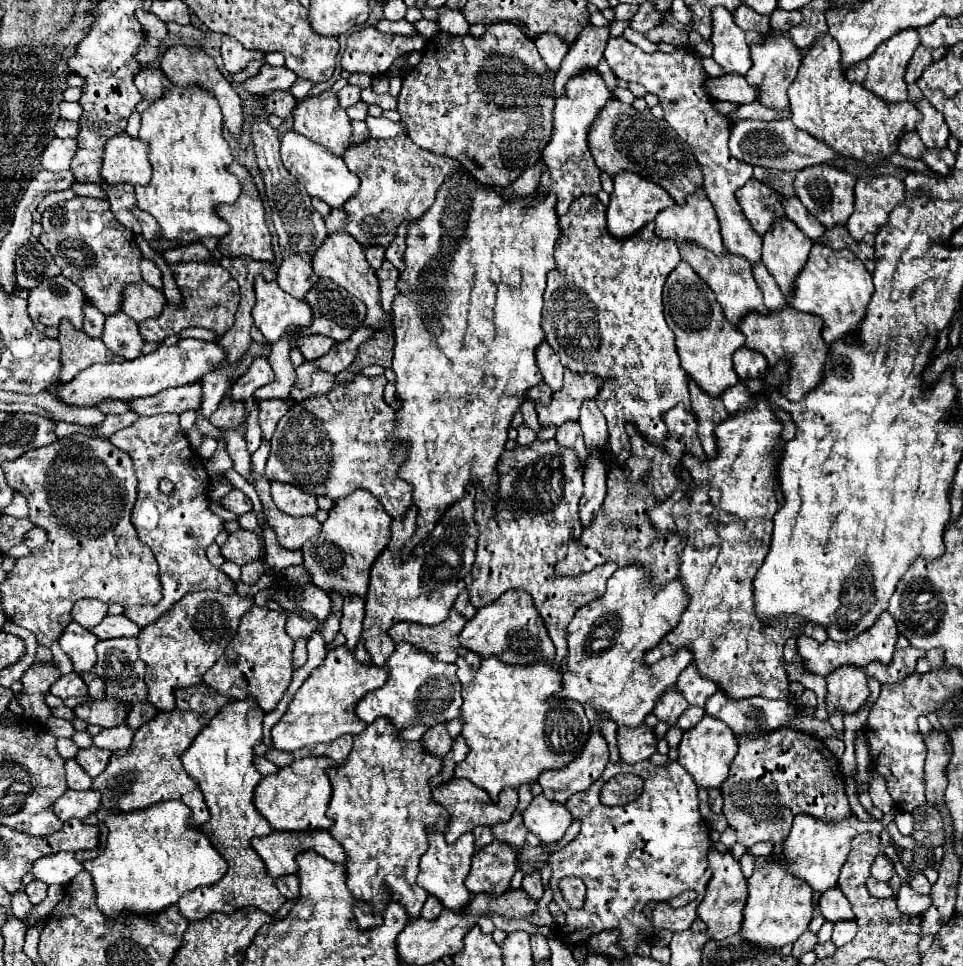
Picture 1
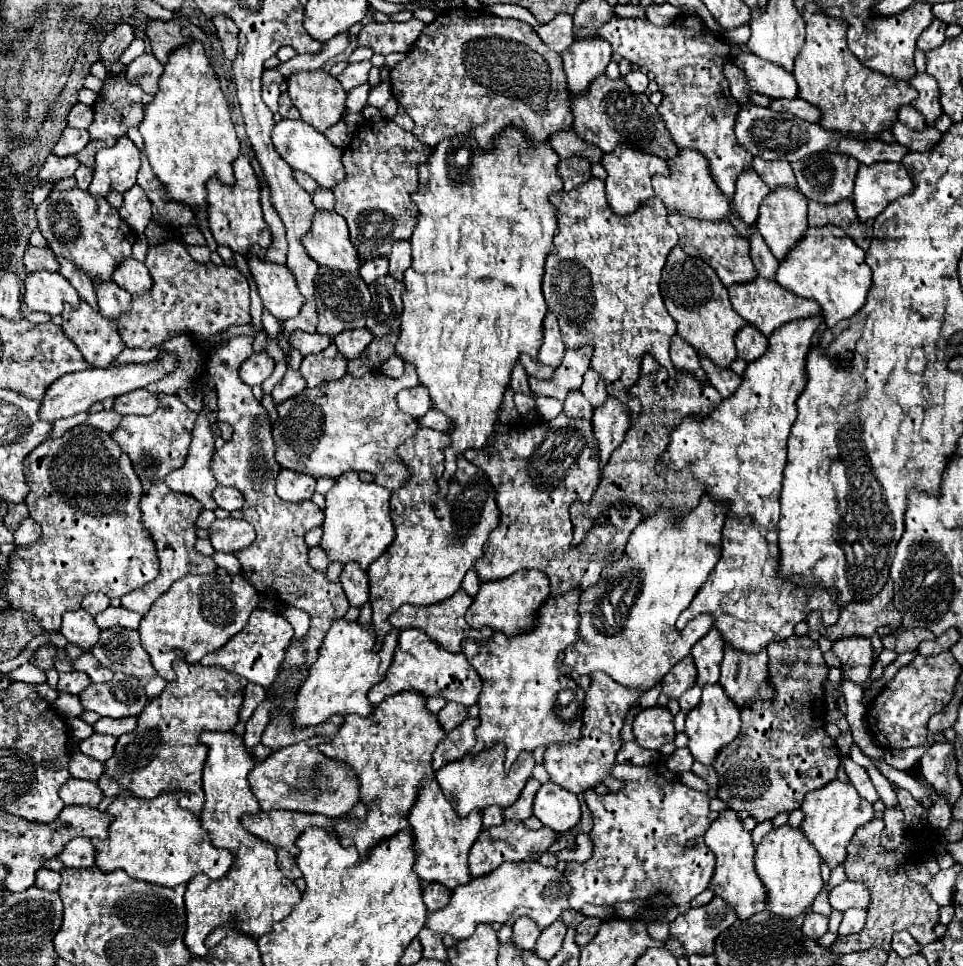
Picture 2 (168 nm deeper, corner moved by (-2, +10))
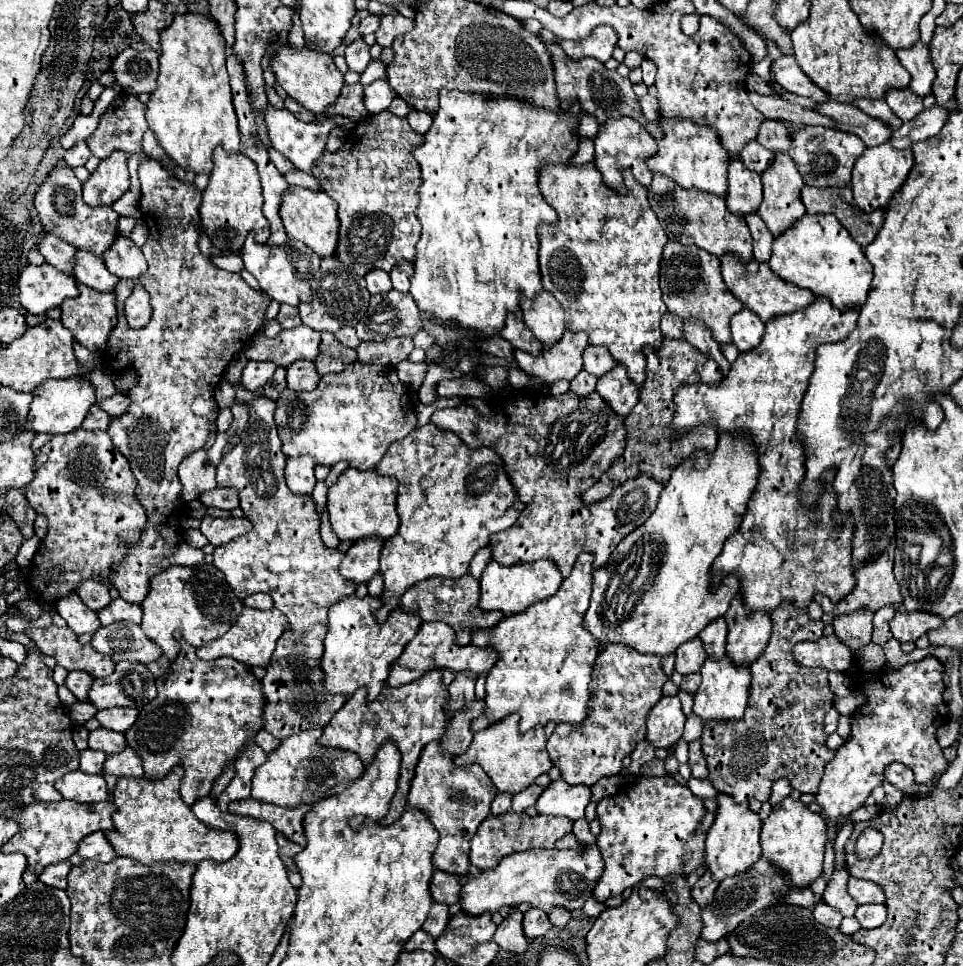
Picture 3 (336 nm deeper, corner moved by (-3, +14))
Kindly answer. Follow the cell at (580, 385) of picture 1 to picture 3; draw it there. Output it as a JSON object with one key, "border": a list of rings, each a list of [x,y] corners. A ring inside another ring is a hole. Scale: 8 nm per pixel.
{"border":[[[566,331],[562,341],[552,349],[544,349],[542,357],[530,357],[530,353],[514,351],[520,369],[532,377],[540,377],[546,385],[566,379],[572,381],[582,371],[582,351],[588,345],[586,333]]]}

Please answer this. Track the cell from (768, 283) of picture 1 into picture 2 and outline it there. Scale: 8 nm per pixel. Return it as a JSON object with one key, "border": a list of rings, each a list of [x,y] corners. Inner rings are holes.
{"border":[[[757,227],[749,229],[749,243],[751,243],[751,259],[757,269],[757,273],[765,279],[773,279],[775,271],[779,267],[779,261],[773,257],[771,249],[763,241],[761,233],[757,233]]]}

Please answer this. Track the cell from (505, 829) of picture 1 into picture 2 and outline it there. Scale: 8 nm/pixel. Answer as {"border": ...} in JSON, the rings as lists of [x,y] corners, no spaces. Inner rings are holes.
{"border":[[[531,777],[527,781],[525,789],[521,791],[519,799],[511,807],[505,809],[505,813],[503,813],[505,819],[511,819],[511,821],[525,821],[525,819],[529,819],[533,815],[533,799],[535,799],[535,793],[537,793],[539,787],[541,787],[541,783]]]}

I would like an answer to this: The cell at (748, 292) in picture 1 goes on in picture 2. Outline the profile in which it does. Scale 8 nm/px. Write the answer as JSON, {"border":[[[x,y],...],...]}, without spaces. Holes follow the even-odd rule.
{"border":[[[669,213],[667,221],[671,227],[677,229],[679,247],[685,253],[689,253],[693,257],[701,257],[705,263],[709,263],[717,271],[717,275],[725,287],[729,287],[733,283],[753,281],[757,277],[757,271],[755,271],[751,257],[749,257],[749,241],[733,229],[729,219],[725,219],[725,221],[701,221],[695,217],[681,217],[681,213]]]}

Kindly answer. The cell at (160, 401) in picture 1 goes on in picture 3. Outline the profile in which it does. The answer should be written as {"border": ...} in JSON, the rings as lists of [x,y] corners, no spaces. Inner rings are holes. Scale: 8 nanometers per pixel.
{"border":[[[114,393],[112,397],[108,397],[106,401],[100,403],[100,407],[110,413],[110,417],[120,417],[122,413],[128,411],[128,405],[130,405],[130,397],[126,397],[124,393]]]}

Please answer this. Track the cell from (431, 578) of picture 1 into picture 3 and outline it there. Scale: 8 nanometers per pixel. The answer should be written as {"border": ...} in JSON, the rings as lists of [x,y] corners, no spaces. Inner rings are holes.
{"border":[[[432,423],[394,441],[374,471],[392,475],[400,483],[396,499],[400,527],[380,553],[384,593],[382,607],[374,613],[378,623],[388,619],[412,585],[430,577],[458,579],[466,575],[474,553],[488,545],[494,531],[512,527],[524,509],[506,479],[502,459],[492,449],[470,449],[456,433],[442,431]]]}

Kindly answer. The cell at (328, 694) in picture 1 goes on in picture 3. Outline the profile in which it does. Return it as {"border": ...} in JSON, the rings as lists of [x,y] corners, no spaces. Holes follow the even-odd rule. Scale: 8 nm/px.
{"border":[[[350,595],[328,611],[328,633],[324,639],[324,655],[322,655],[322,687],[332,695],[352,697],[360,687],[368,689],[366,701],[374,701],[384,689],[384,681],[392,663],[400,657],[406,643],[416,635],[422,621],[418,617],[392,611],[384,625],[378,625],[374,619],[374,611],[380,609],[380,599],[366,595],[358,599]]]}

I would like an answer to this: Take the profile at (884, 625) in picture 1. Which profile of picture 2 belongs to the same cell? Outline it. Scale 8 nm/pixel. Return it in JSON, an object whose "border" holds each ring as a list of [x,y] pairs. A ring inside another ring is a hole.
{"border":[[[891,579],[885,583],[885,589],[873,597],[873,601],[861,601],[857,605],[849,605],[849,609],[841,609],[841,617],[835,625],[823,625],[821,613],[813,611],[807,617],[809,629],[819,631],[827,639],[843,639],[843,637],[871,637],[879,627],[901,625],[901,613],[893,605],[893,583]]]}

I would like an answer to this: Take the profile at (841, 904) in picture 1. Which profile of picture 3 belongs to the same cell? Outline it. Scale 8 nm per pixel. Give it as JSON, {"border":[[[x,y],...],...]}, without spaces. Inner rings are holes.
{"border":[[[850,877],[848,879],[848,895],[858,903],[884,903],[884,893],[882,887],[864,879]]]}

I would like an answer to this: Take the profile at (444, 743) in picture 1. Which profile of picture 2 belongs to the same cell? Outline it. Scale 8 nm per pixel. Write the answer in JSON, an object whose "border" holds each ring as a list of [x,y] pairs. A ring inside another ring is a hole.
{"border":[[[449,701],[441,711],[439,711],[439,723],[441,723],[441,727],[445,729],[445,731],[451,731],[451,729],[455,729],[461,721],[465,721],[467,719],[467,711],[469,711],[469,707],[465,707],[465,705],[453,705],[453,701]]]}

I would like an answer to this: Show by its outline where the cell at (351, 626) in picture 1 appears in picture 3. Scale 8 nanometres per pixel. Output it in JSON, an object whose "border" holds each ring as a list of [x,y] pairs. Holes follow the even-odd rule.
{"border":[[[368,537],[366,541],[356,541],[342,559],[340,575],[348,581],[360,585],[368,583],[378,573],[378,557],[384,541]]]}

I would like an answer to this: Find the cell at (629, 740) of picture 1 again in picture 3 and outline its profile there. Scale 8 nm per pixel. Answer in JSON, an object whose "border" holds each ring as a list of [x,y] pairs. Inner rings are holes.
{"border":[[[662,697],[648,713],[646,739],[654,747],[672,747],[684,731],[684,713],[678,697]]]}

